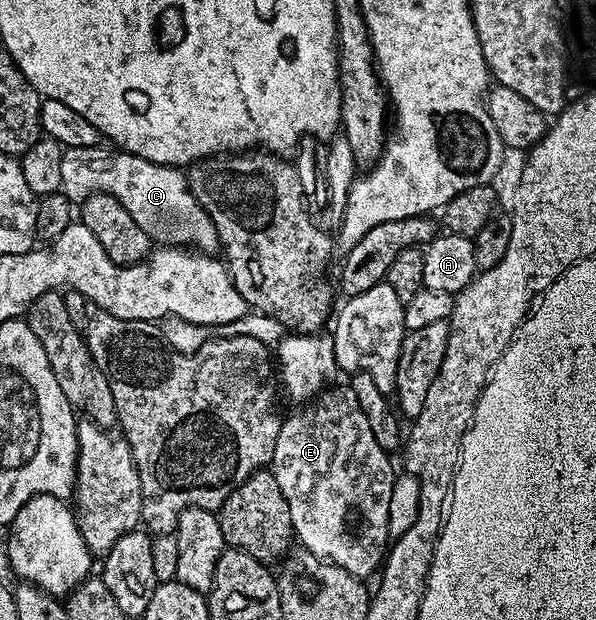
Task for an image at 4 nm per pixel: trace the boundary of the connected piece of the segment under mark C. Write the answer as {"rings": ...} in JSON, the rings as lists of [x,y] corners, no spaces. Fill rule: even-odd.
{"rings":[[[72,146],[63,149],[61,161],[61,193],[71,203],[81,204],[89,194],[111,194],[119,204],[144,228],[151,243],[163,247],[193,248],[213,255],[219,249],[216,224],[192,196],[187,175],[177,166],[161,166],[135,154],[102,150],[93,146]]]}

